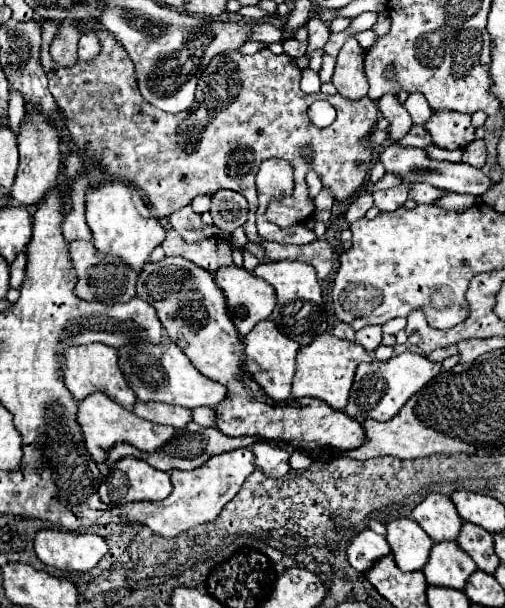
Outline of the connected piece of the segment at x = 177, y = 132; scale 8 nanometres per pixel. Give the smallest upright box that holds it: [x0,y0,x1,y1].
[40,21,378,281]

